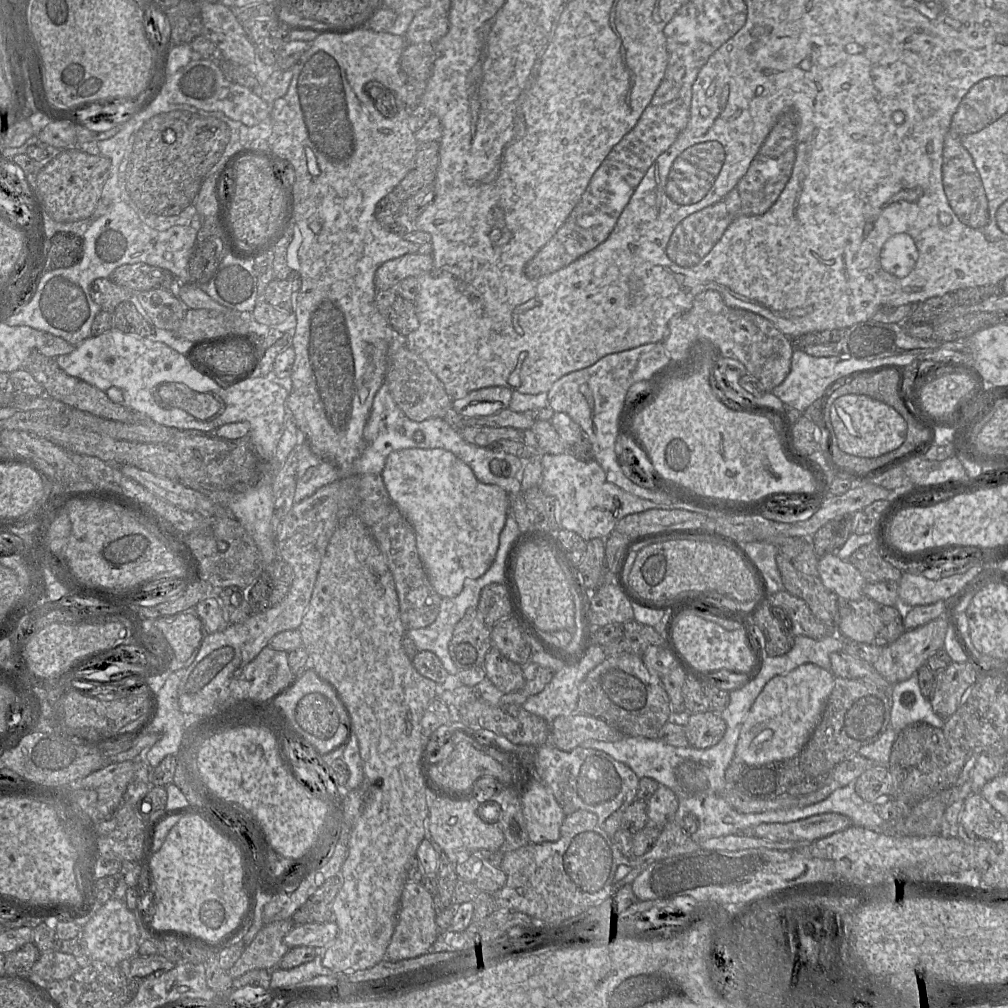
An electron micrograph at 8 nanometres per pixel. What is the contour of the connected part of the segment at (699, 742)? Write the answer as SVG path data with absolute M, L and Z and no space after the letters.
M713 711L690 714L685 732L690 746L706 749L716 745L725 735L726 722Z

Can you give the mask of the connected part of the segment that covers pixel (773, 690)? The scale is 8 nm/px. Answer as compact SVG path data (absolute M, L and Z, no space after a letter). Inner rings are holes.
M805 663L792 671L769 680L751 706L735 748L735 757L746 764L765 764L799 756L821 720L829 695L835 684L835 675L816 664Z

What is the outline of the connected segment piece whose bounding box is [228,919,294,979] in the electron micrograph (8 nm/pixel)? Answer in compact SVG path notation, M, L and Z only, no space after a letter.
M292 919L265 924L228 970L232 979L254 969L273 970L277 968L282 957L290 949L284 943L284 937L293 926Z

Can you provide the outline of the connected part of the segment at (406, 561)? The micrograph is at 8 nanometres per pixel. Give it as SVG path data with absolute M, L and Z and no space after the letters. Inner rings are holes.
M364 474L361 476L343 476L317 490L310 497L295 503L280 523L276 535L278 556L287 562L294 574L286 597L276 606L266 611L251 615L245 622L229 624L223 631L208 634L204 637L193 663L185 668L185 673L178 687L178 703L181 711L196 715L205 715L228 704L228 688L243 669L269 645L272 638L283 631L298 630L303 616L309 606L314 585L322 559L329 541L344 518L355 513L366 525L382 552L393 576L399 601L400 618L406 631L425 628L437 618L441 597L433 589L420 561L414 530L398 507L391 500L380 474Z

